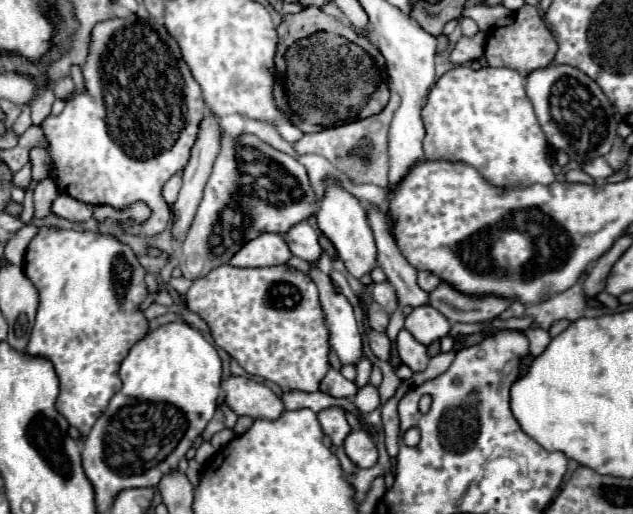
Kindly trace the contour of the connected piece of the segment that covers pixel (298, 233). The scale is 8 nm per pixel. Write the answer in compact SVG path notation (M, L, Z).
M309 223L295 225L283 237L285 237L285 241L287 241L287 245L295 257L301 257L303 261L307 261L311 265L315 265L319 261L323 249L319 245L315 229Z

